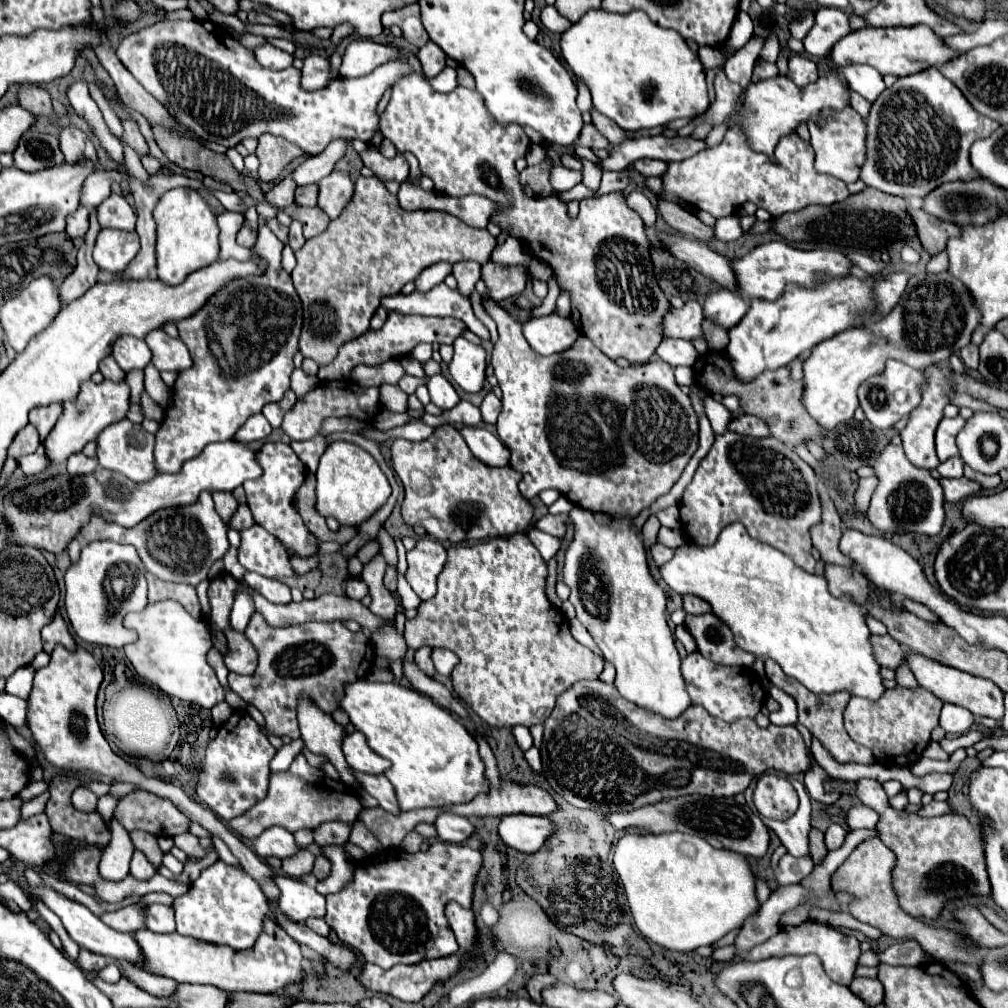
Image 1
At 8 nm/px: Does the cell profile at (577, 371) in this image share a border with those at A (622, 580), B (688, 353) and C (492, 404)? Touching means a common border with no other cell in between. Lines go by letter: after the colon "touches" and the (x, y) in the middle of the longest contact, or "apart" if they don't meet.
A: touches (586, 508)
B: touches (664, 361)
C: touches (500, 413)

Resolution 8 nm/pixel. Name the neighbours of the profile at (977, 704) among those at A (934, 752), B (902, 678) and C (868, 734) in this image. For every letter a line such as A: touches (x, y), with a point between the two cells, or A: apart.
A: apart
B: touches (911, 673)
C: touches (932, 694)

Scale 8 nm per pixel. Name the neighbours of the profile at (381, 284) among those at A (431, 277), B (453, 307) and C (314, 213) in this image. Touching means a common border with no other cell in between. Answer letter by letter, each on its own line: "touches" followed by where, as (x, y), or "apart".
A: touches (433, 264)
B: touches (387, 296)
C: touches (320, 233)

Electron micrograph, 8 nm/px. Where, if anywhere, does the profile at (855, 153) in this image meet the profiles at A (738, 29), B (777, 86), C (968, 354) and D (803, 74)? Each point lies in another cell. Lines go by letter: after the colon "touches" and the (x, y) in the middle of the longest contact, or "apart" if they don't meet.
A: apart
B: touches (839, 110)
C: apart
D: apart

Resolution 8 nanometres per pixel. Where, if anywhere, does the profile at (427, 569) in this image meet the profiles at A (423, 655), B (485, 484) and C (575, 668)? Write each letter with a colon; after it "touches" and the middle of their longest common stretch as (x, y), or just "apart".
A: apart
B: touches (434, 539)
C: touches (438, 577)

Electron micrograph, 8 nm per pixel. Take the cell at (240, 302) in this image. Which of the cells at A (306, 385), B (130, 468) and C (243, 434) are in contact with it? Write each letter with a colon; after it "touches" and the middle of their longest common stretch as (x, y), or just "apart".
A: touches (290, 378)
B: touches (153, 455)
C: touches (244, 423)

